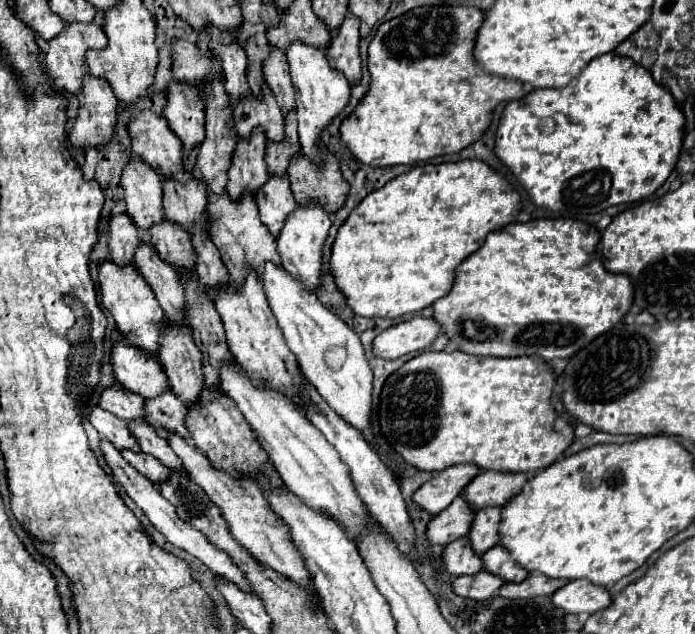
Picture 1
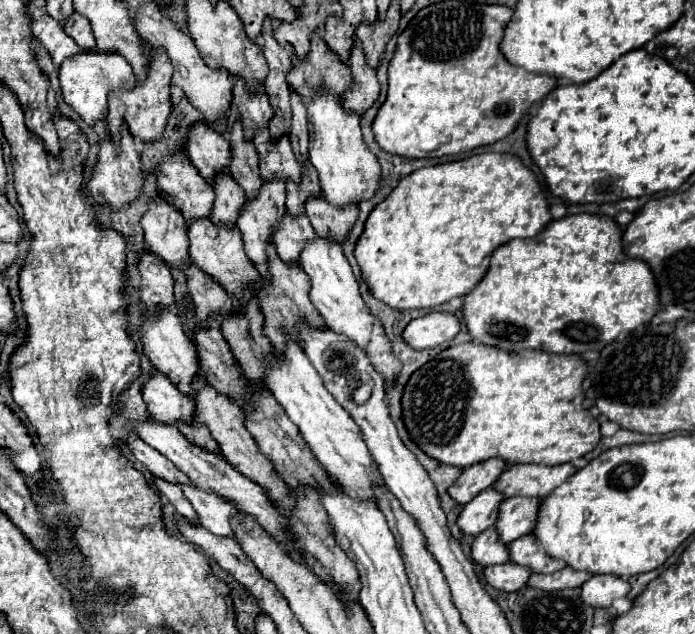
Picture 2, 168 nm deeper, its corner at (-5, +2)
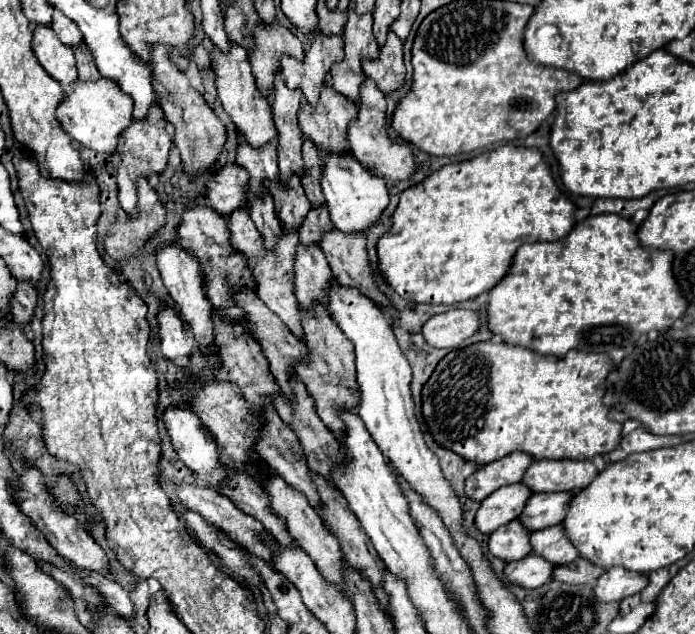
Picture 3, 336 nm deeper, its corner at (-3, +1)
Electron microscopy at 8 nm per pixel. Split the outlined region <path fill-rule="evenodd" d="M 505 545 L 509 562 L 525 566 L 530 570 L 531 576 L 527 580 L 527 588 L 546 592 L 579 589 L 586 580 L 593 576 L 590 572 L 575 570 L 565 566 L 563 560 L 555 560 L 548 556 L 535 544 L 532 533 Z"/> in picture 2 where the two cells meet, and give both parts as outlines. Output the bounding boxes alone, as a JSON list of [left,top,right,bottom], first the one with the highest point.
[[505,533,565,574],[527,566,593,592]]

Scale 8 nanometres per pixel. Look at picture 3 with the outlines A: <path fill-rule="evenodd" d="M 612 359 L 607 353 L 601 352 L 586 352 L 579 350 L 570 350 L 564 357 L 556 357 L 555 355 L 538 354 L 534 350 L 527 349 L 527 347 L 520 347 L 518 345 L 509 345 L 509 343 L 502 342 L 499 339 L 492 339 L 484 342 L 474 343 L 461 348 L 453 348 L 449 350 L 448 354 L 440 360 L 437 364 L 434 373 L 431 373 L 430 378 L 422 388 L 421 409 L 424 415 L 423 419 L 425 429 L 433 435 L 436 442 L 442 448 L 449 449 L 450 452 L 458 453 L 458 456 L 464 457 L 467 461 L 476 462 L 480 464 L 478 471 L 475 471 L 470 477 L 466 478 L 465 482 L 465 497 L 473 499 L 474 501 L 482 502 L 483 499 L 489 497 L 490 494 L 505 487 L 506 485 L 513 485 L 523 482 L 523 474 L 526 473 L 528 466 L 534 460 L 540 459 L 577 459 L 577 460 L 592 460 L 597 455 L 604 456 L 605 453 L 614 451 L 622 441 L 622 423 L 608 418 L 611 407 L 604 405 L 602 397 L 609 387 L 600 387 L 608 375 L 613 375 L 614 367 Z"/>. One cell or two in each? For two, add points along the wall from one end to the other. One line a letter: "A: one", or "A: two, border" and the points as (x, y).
A: two, border (534, 459), (528, 452), (514, 451), (481, 466)

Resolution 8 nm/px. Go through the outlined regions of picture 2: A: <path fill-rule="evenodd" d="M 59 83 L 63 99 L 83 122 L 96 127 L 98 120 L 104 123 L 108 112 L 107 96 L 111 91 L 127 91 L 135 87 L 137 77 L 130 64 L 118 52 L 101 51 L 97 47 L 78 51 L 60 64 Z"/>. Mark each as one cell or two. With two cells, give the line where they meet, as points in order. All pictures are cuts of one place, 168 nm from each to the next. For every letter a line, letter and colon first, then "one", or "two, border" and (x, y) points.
A: one

